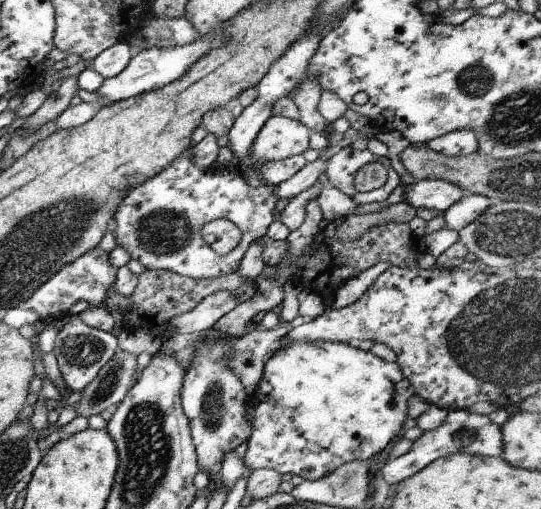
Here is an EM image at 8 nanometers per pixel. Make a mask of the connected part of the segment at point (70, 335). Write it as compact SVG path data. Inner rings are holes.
M69 314L69 321L59 329L53 341L51 353L57 362L61 377L70 390L80 392L97 375L98 370L109 361L117 346L117 338L78 320L77 314Z

